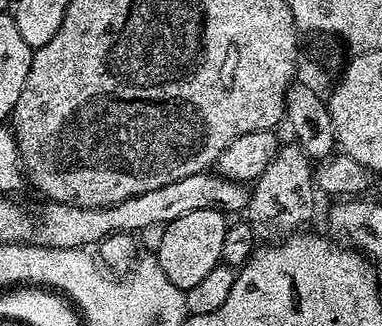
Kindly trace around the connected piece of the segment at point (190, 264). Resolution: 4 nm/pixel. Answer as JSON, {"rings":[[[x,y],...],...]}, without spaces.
{"rings":[[[195,209],[195,213],[183,213],[183,217],[175,217],[175,221],[164,224],[155,254],[171,285],[180,291],[189,291],[191,285],[199,285],[199,281],[203,281],[211,269],[219,266],[227,228],[225,219],[226,216],[216,209]]]}

